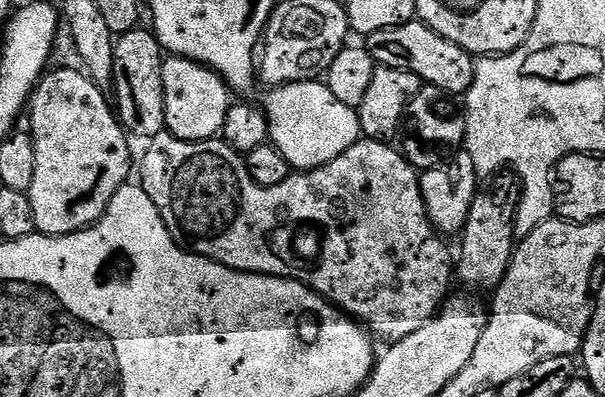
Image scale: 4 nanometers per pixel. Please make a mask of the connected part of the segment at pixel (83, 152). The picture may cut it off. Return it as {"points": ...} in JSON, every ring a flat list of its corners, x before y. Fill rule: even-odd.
{"points":[[49,69,44,77,36,84,35,90,32,91,30,105,27,107,27,117,32,117,32,127,30,133,32,135,32,143,34,144,34,184,30,184,28,189,28,199,30,200,30,208,34,208,34,220,36,221,36,229,42,234,51,234,59,236,62,234,77,234,79,230,87,230,93,226,99,218,106,212,106,208,110,204,112,197,118,192,118,188,122,188,129,181,128,173,133,173,134,158,132,162,132,150,128,147,130,143,129,135,126,133,123,126,120,125,120,120,116,116,113,103,104,99,105,91,97,86,87,73,76,70,55,70]]}

